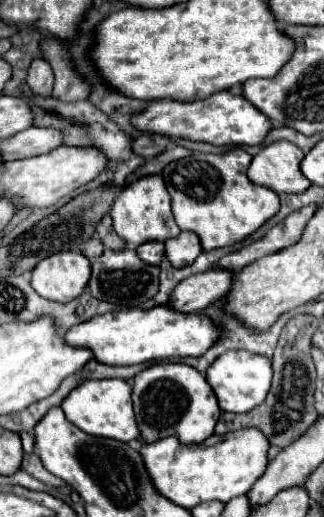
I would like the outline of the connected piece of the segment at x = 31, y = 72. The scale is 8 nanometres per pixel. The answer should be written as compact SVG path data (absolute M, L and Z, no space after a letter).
M36 57L32 61L32 65L28 69L28 85L38 95L50 95L52 93L54 75L52 75L52 67L50 67L50 63L46 59Z

